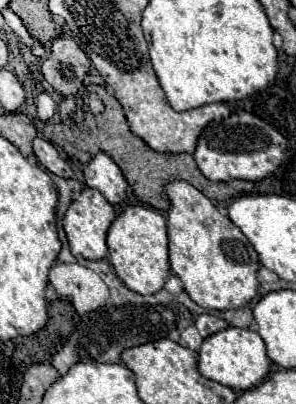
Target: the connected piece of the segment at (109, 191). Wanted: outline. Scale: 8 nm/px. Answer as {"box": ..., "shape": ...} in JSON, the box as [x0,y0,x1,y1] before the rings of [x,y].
{"box":[83,152,127,204],"shape":[[[99,152],[83,170],[85,184],[99,190],[111,204],[119,204],[127,194],[127,180],[121,168],[105,154]]]}

